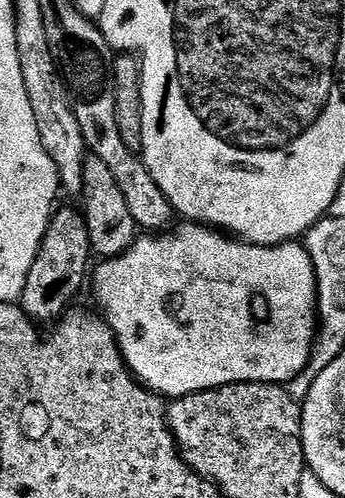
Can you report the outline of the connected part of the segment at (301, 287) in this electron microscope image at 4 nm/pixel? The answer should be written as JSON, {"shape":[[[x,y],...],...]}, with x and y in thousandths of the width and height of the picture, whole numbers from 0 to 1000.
{"shape":[[[522,448],[484,464],[449,472],[406,472],[388,490],[354,512],[287,526],[290,534],[261,548],[261,580],[278,594],[287,627],[330,665],[348,711],[371,731],[371,741],[409,773],[478,801],[536,797],[588,781],[629,781],[646,773],[675,773],[693,765],[757,765],[774,773],[809,773],[855,761],[893,733],[904,711],[904,689],[916,683],[922,639],[916,633],[916,554],[910,532],[878,490],[823,484],[814,492],[722,492],[719,486],[675,480],[646,466],[600,452]]]}

